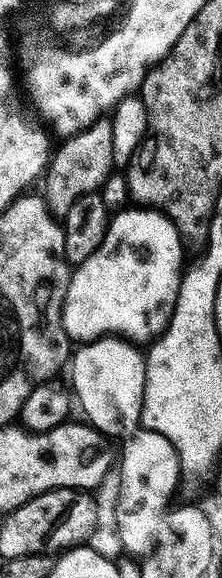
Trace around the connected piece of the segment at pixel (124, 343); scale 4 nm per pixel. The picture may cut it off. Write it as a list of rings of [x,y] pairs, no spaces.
[[[100,337],[97,340],[83,343],[77,353],[73,353],[70,369],[72,380],[70,384],[75,394],[78,406],[86,414],[85,419],[93,428],[99,430],[110,440],[118,438],[122,444],[132,444],[136,436],[144,436],[144,427],[141,426],[142,402],[145,394],[145,355],[138,352],[131,341],[121,337]]]

